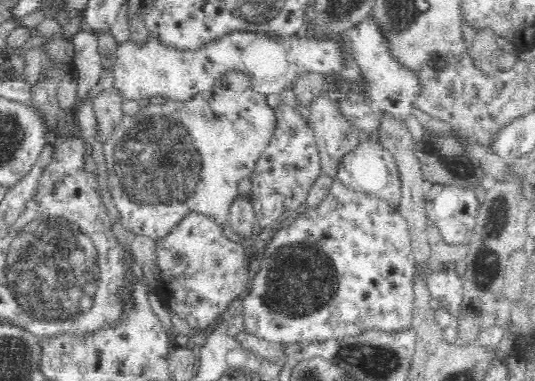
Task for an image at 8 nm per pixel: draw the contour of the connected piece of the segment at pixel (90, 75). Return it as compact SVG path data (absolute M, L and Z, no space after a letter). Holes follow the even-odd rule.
M80 27L72 36L74 62L80 75L78 92L95 92L96 82L103 82L103 55L98 53L98 33ZM93 90L93 91L88 91Z

